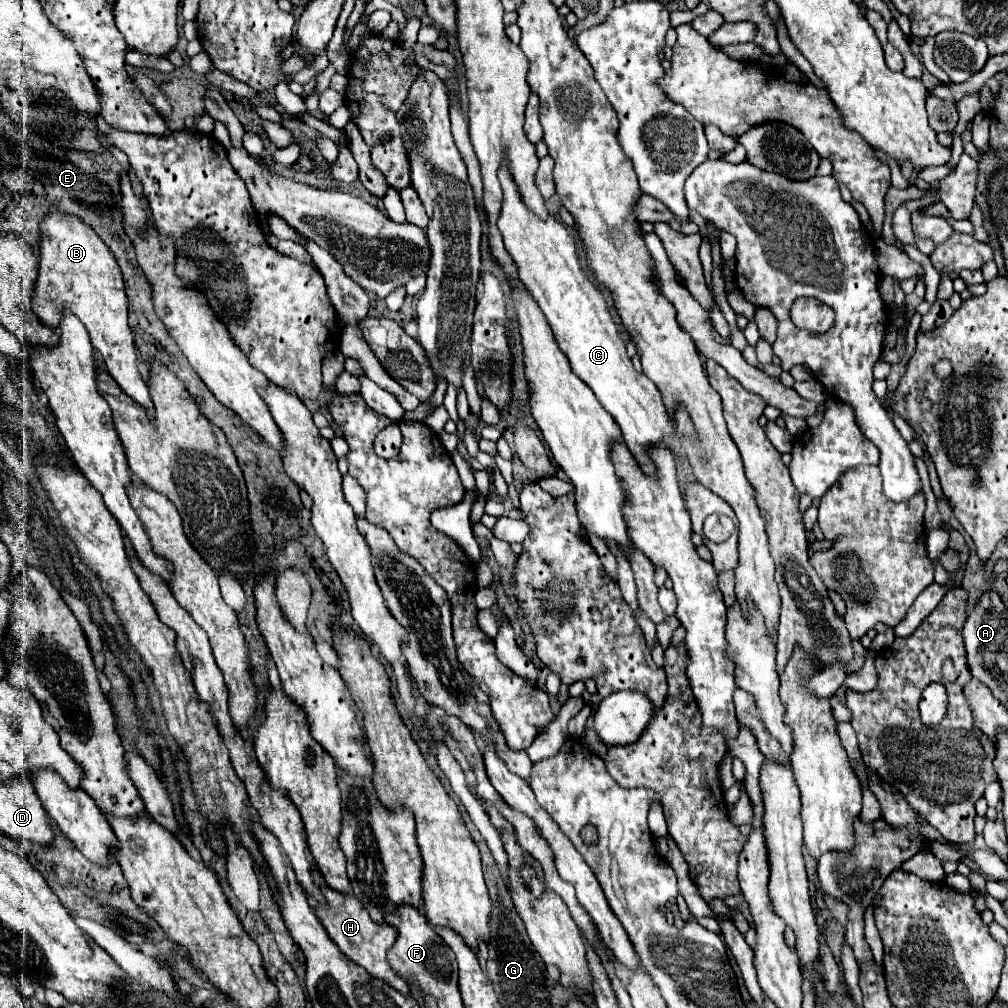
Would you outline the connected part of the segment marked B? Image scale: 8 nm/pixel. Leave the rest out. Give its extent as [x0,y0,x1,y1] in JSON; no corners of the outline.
[31,208,153,412]

